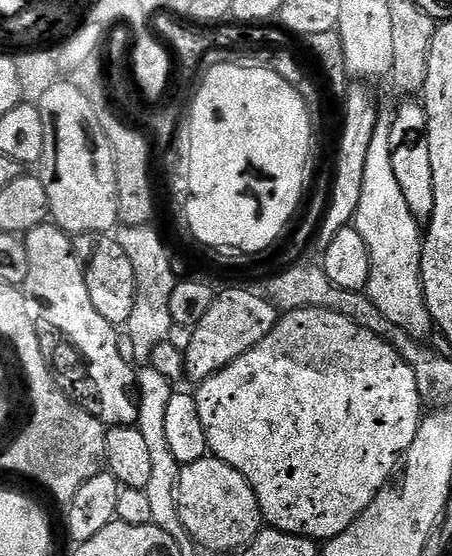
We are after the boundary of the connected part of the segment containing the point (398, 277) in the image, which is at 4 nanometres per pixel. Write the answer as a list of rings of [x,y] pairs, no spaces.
[[[378,124],[371,139],[371,151],[367,151],[367,171],[363,171],[363,199],[359,199],[359,211],[355,218],[355,228],[363,235],[367,251],[371,251],[371,279],[367,290],[371,303],[395,323],[403,327],[411,336],[425,339],[435,326],[427,311],[425,292],[421,282],[421,242],[423,229],[411,215],[407,199],[399,188],[399,179],[391,168],[391,151],[389,143],[389,125]]]

